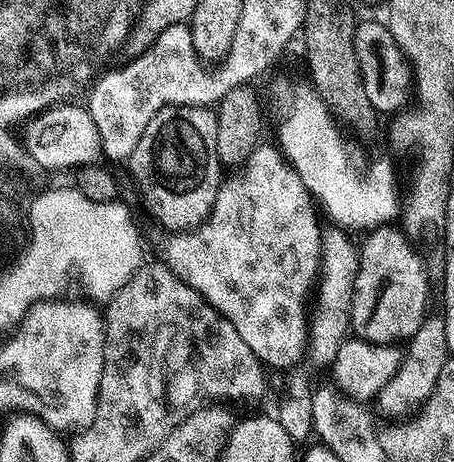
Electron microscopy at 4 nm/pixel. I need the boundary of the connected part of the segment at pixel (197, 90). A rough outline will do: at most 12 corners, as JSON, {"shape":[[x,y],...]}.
{"shape":[[188,25],[92,83],[105,158],[164,106],[209,106]]}

